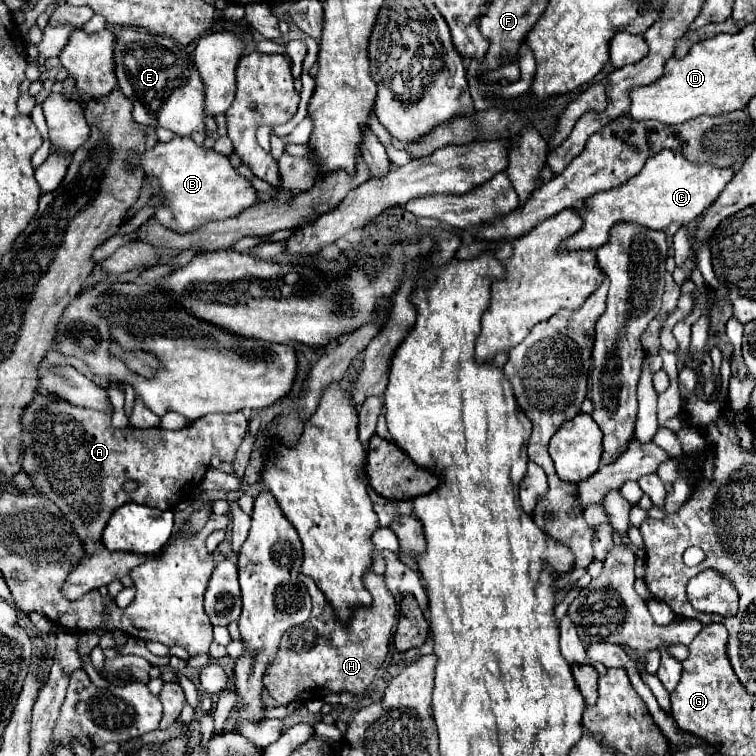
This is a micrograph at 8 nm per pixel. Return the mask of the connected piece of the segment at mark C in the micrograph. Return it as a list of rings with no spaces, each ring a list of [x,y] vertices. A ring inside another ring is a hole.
[[[663,149],[653,155],[645,167],[625,181],[621,187],[599,191],[585,201],[585,207],[579,211],[583,219],[583,229],[569,237],[563,243],[563,249],[599,249],[607,239],[609,231],[619,221],[639,223],[649,229],[667,229],[671,223],[691,223],[703,215],[703,211],[719,197],[725,185],[733,177],[733,167],[715,167],[715,165],[695,165],[683,157],[683,153],[673,149]]]

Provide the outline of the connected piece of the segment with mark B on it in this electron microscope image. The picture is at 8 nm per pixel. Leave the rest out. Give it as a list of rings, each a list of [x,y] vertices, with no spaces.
[[[175,137],[169,143],[157,143],[151,151],[141,155],[131,153],[129,165],[141,165],[145,175],[155,175],[161,181],[163,205],[159,205],[159,195],[151,199],[151,203],[157,203],[155,219],[177,233],[189,233],[207,221],[237,217],[257,203],[257,191],[251,181],[233,169],[225,155],[199,147],[191,137]]]

